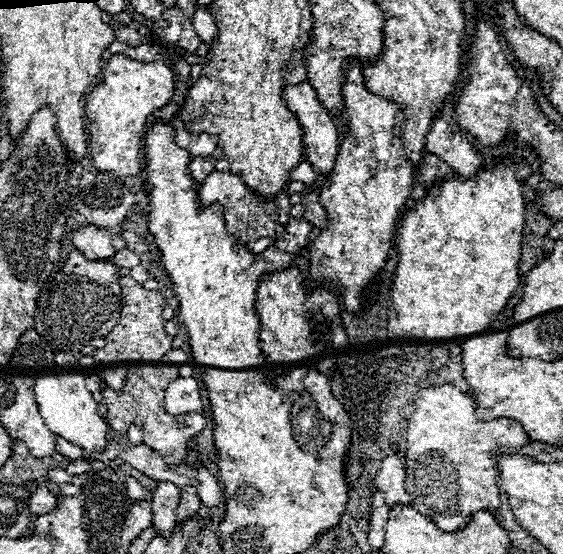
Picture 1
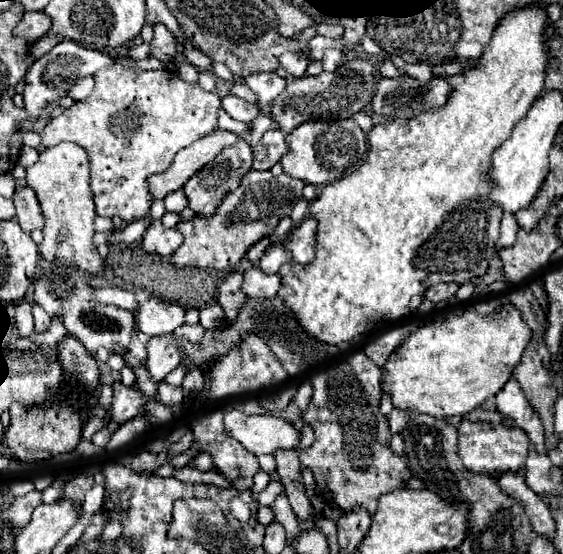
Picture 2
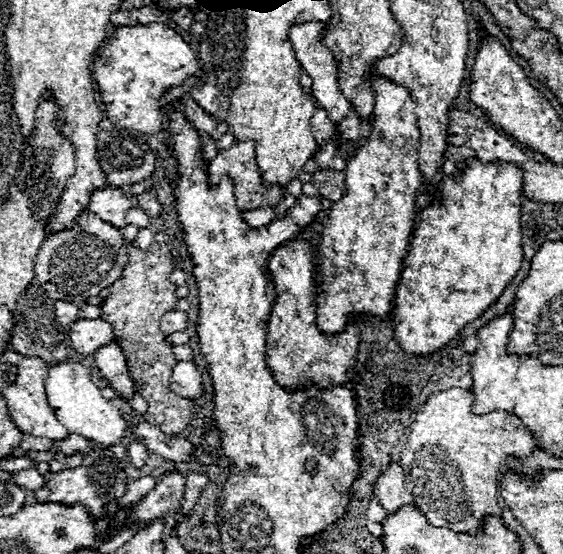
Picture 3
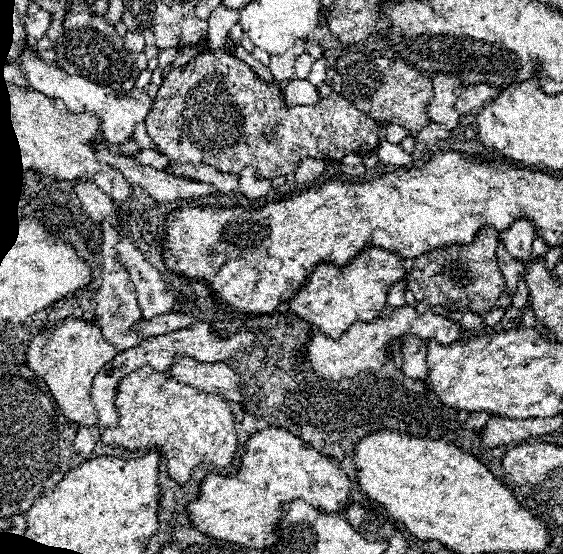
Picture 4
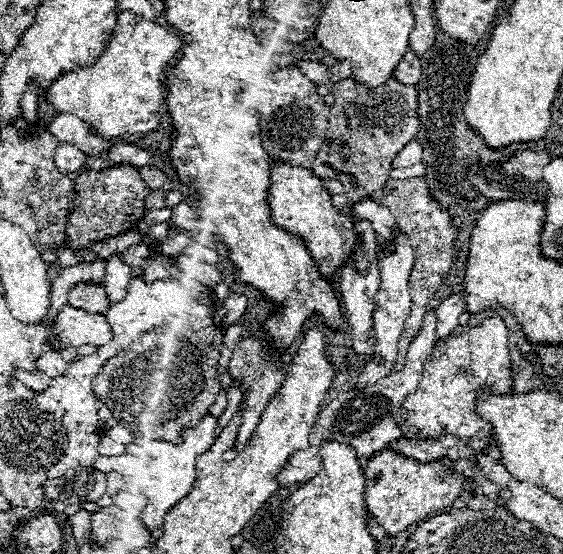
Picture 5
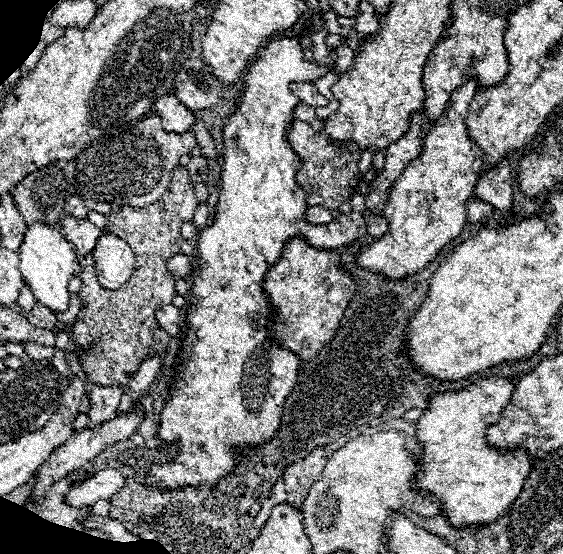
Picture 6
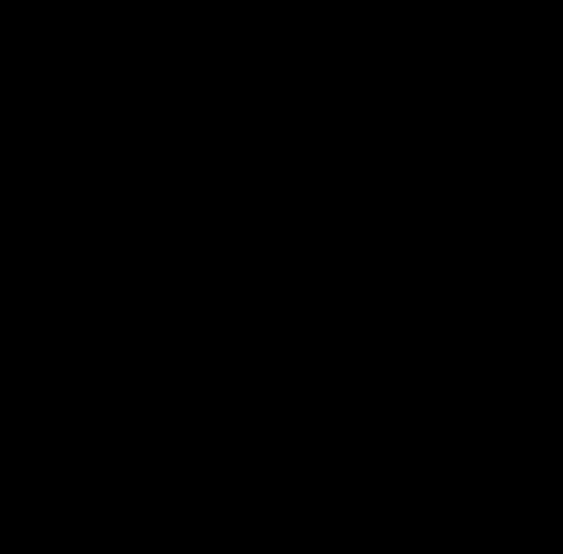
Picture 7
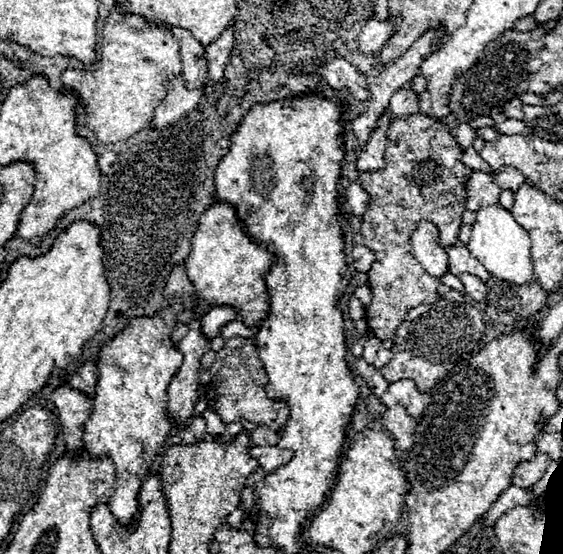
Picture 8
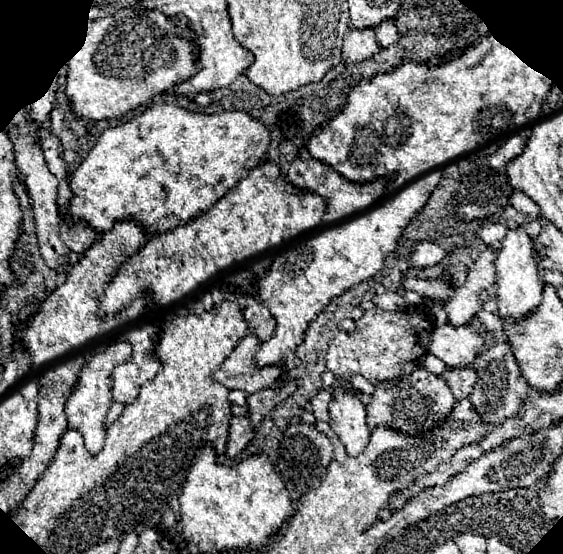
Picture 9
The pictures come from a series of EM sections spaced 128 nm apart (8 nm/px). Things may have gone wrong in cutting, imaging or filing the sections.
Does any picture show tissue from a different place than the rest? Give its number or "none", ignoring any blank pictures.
2

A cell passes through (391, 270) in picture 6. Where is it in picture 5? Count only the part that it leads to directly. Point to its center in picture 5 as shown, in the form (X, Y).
(368, 20)

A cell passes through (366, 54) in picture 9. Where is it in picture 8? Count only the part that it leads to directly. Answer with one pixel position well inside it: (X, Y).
(178, 101)

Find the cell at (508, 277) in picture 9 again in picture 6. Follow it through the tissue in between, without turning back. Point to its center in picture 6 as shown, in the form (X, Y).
(47, 263)

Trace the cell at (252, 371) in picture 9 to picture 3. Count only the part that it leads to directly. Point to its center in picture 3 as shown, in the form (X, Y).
(239, 162)

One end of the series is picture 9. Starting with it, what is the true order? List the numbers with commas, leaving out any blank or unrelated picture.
9, 3, 1, 6, 8, 4, 5

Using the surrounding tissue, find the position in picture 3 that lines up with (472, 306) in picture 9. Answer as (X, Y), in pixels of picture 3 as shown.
(111, 379)

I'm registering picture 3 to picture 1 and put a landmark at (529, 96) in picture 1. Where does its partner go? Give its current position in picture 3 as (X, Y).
(529, 73)

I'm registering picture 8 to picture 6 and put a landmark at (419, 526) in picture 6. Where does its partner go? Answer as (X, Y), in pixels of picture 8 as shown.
(73, 48)

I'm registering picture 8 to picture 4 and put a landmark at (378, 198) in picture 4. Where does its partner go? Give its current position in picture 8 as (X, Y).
(315, 324)

